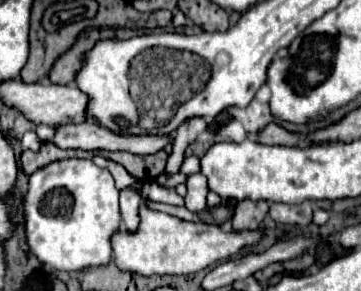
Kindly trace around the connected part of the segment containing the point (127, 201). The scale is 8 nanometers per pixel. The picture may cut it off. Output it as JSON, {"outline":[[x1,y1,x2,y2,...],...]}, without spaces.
{"outline":[[123,188,119,196,121,204,121,218,127,228,137,228,137,208,139,208,139,194,135,188]]}

